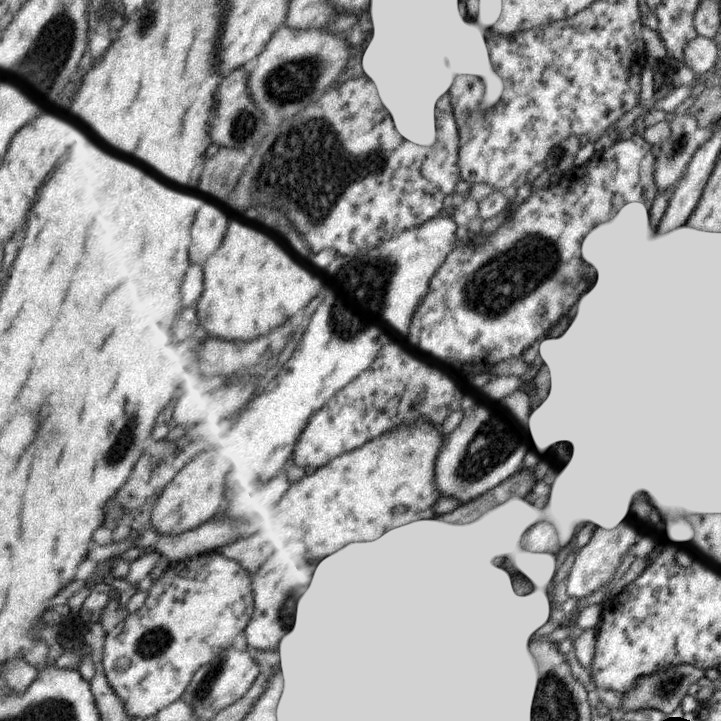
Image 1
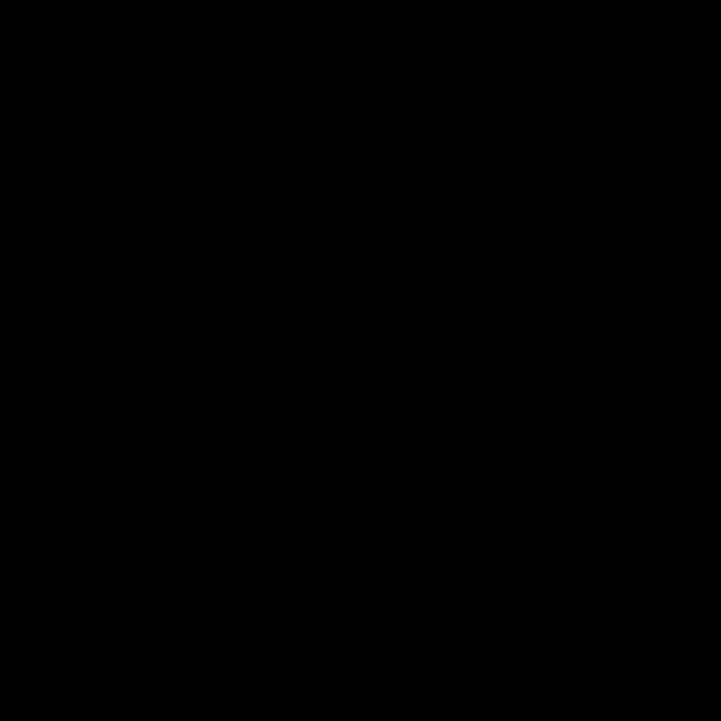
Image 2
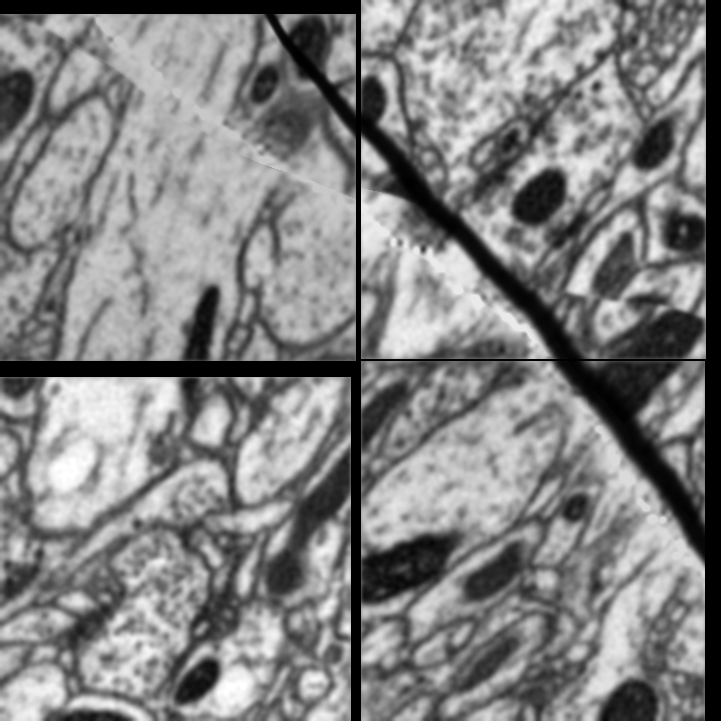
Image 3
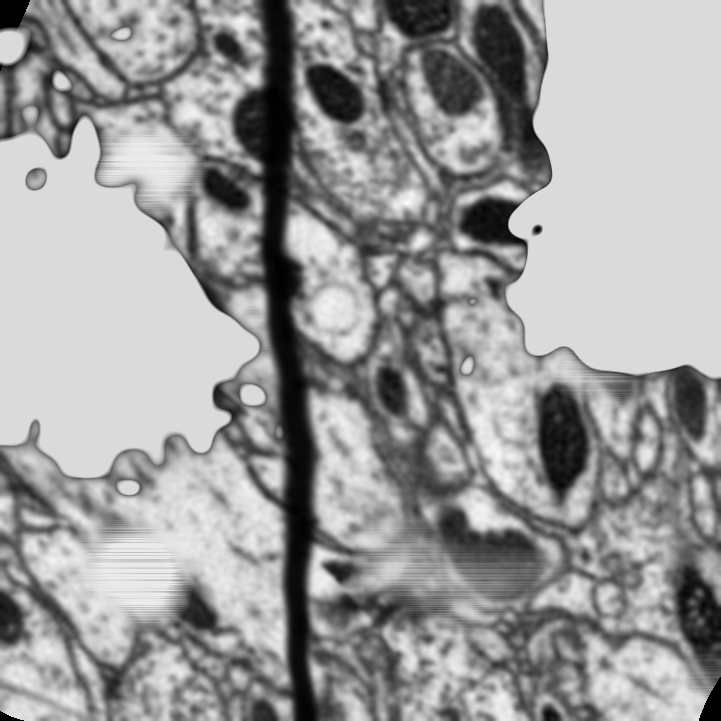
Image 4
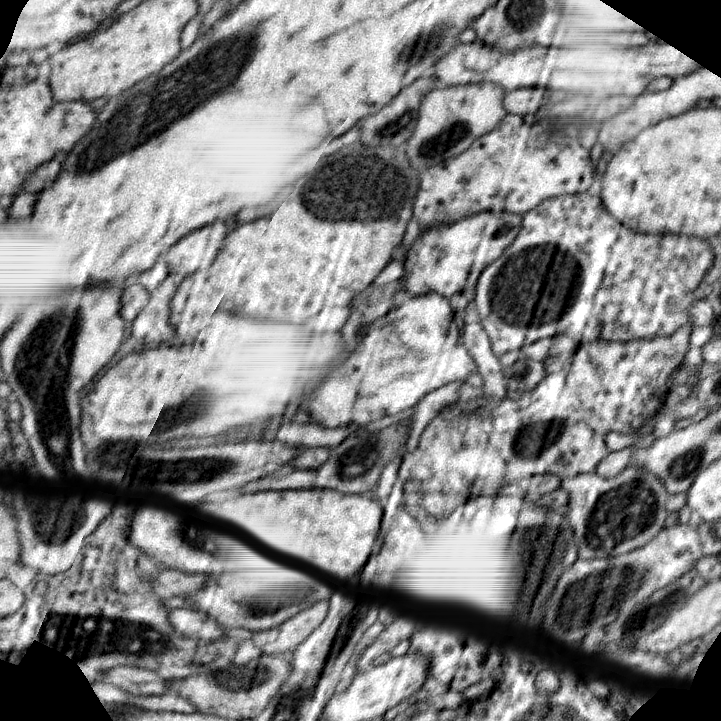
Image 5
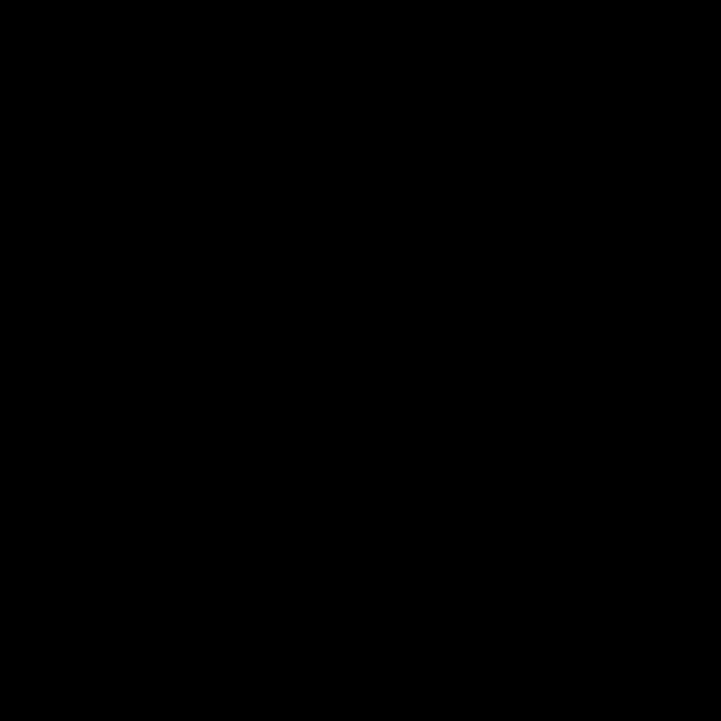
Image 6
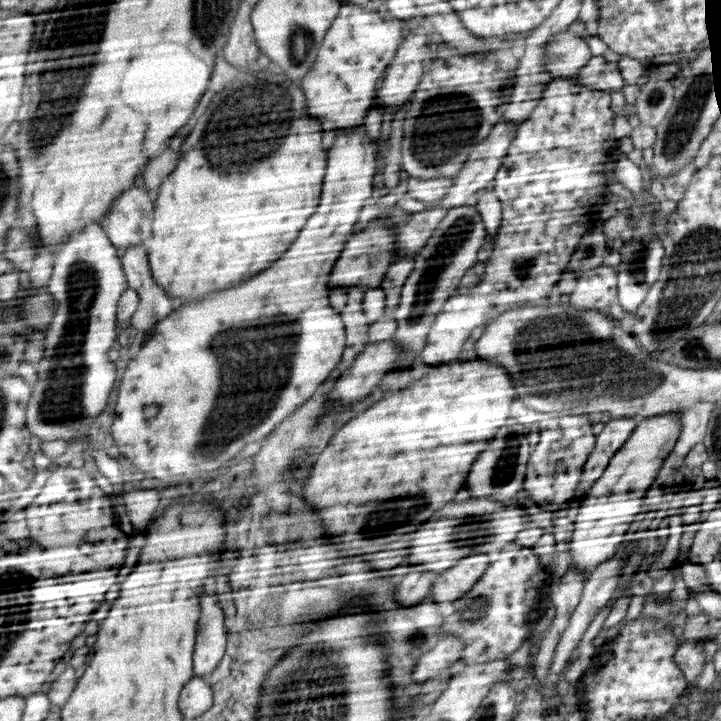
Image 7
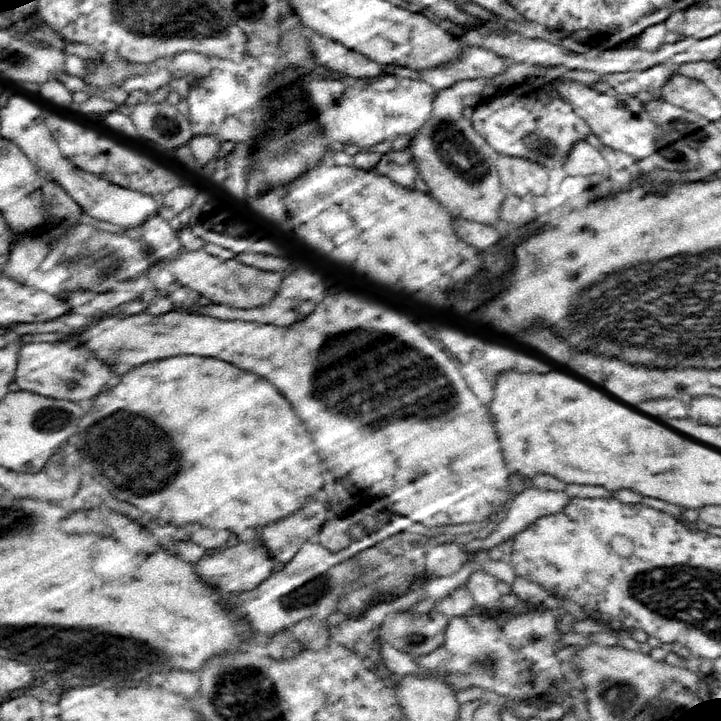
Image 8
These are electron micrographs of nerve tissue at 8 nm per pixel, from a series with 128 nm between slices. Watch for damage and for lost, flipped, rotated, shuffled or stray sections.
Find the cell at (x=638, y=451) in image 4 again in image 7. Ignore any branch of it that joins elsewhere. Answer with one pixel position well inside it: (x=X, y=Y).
(x=419, y=583)

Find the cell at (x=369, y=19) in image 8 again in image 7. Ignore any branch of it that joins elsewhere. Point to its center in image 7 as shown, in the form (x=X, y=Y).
(x=600, y=530)

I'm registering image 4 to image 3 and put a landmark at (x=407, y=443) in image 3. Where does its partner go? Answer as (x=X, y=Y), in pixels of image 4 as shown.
(x=452, y=408)

